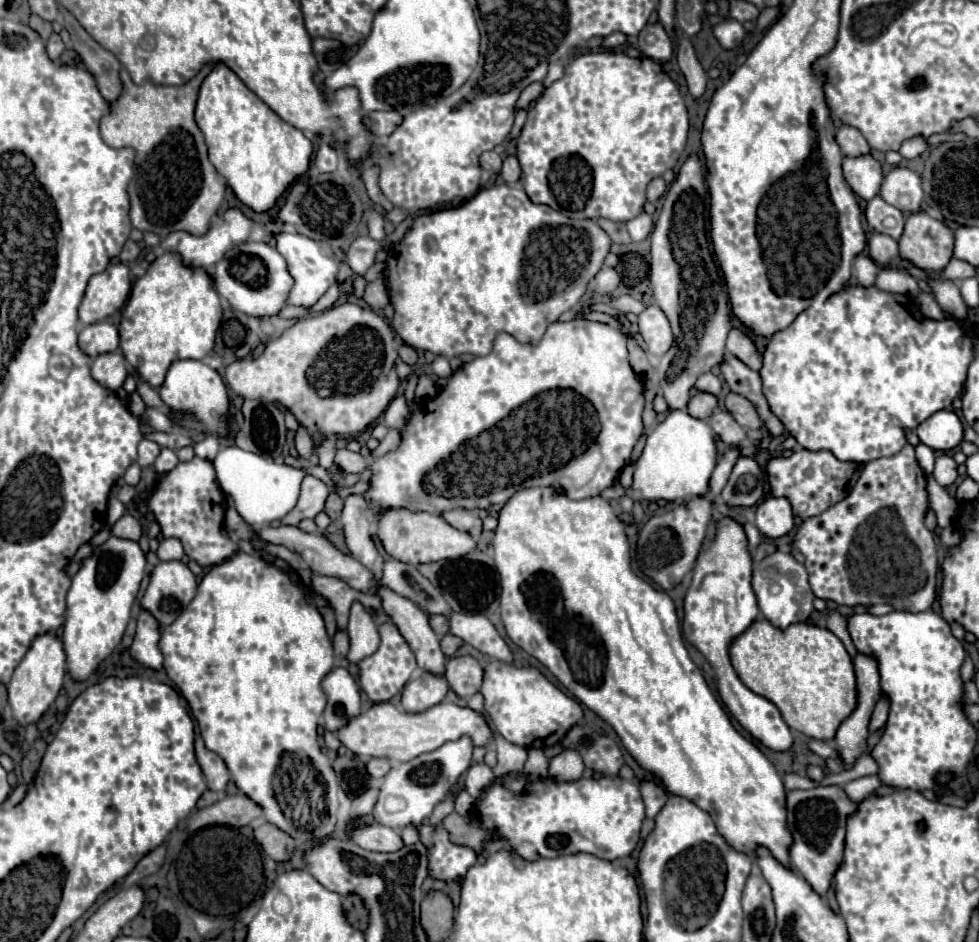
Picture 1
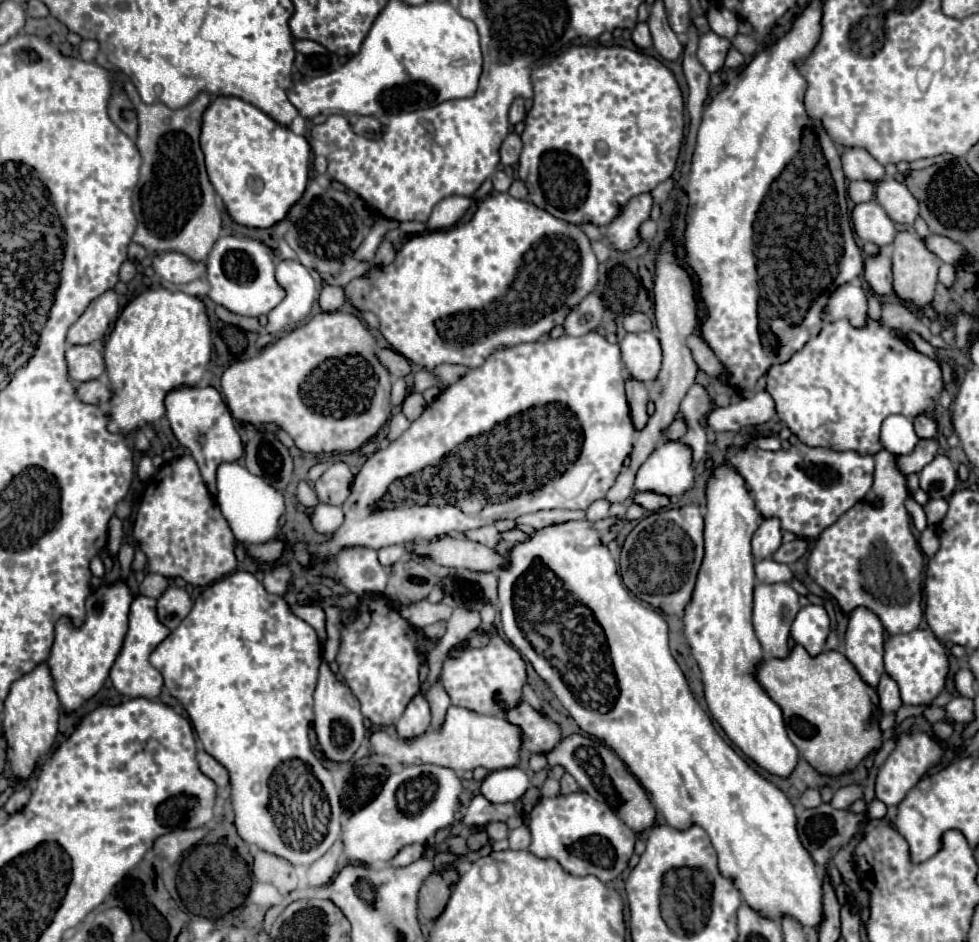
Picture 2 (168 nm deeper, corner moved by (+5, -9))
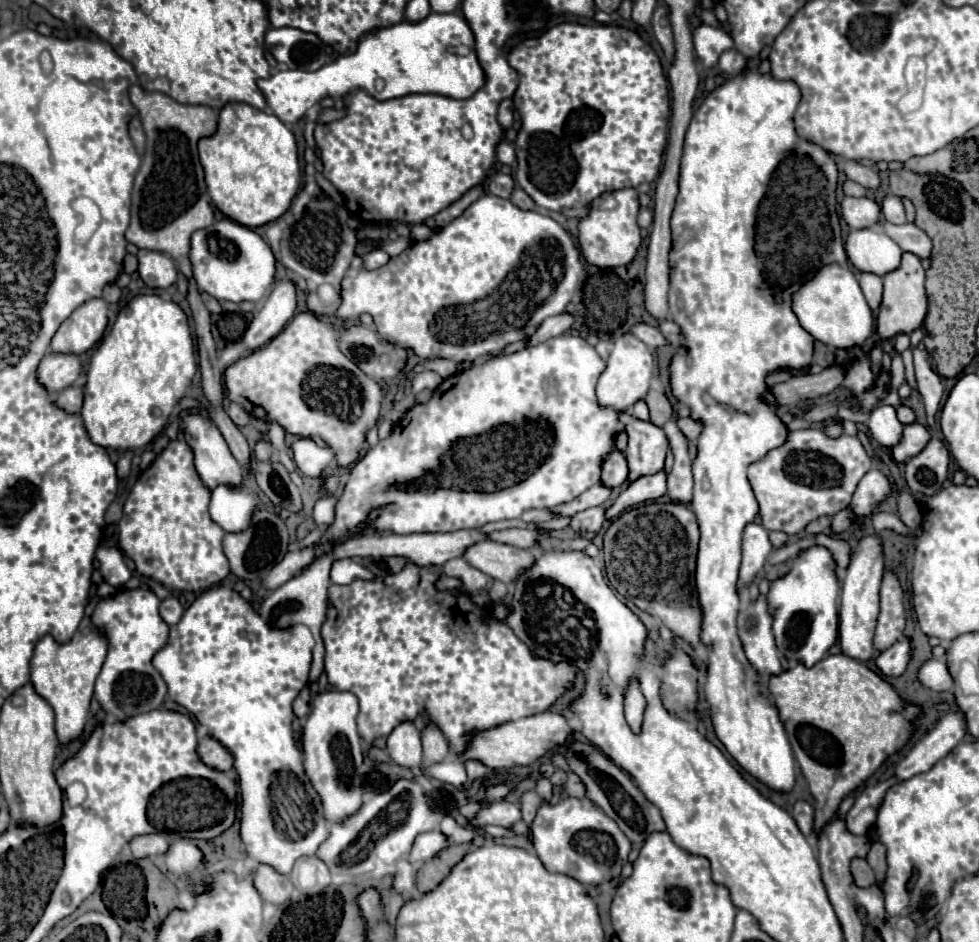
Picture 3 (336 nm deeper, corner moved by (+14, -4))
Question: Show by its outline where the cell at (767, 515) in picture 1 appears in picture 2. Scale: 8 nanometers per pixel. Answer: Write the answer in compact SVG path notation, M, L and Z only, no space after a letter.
M763 519L751 541L751 553L757 561L771 557L781 545L781 525L777 519Z

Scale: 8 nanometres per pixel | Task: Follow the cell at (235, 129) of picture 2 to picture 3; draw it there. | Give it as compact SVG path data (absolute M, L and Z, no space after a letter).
M242 102L220 110L212 136L198 142L208 194L216 208L234 222L256 228L280 218L300 188L300 164L294 134L270 112Z

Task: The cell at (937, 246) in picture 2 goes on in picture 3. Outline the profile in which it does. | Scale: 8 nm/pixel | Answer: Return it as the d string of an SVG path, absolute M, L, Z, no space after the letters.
M884 222L882 224L884 232L906 252L916 254L918 258L928 258L932 252L932 240L926 236L926 232L922 232L916 224L890 224Z

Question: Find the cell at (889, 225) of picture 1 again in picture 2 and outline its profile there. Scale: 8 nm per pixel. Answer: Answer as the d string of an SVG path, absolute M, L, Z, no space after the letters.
M867 201L867 203L855 205L851 217L853 217L855 233L863 241L871 241L879 247L885 247L885 245L893 243L895 225L877 201Z

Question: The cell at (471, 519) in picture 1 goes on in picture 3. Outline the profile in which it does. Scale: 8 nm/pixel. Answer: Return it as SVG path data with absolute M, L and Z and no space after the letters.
M534 526L494 530L494 532L488 532L486 538L488 538L488 540L494 540L494 542L518 546L518 548L530 548L530 546L536 542L536 538L538 538L538 530L536 530Z

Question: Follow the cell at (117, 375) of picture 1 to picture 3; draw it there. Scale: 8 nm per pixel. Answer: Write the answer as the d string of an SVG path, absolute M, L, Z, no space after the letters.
M70 386L70 388L64 388L62 394L56 396L56 404L60 408L64 408L66 412L80 412L82 408L82 402L84 402L84 388L82 386Z

